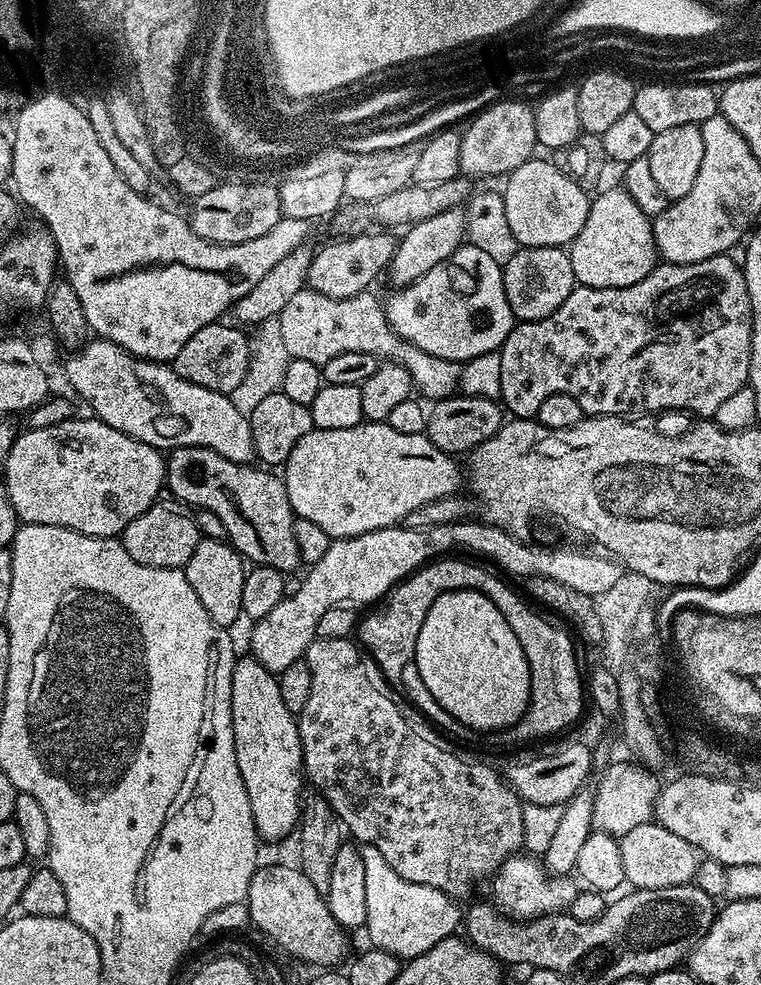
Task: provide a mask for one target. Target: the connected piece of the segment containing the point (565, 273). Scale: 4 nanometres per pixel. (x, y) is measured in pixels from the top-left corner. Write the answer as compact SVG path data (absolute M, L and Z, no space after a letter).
M520 246L514 256L502 267L506 302L510 302L513 317L520 322L541 320L554 314L554 310L558 310L558 306L562 306L562 302L570 298L573 288L577 287L572 257L563 247Z

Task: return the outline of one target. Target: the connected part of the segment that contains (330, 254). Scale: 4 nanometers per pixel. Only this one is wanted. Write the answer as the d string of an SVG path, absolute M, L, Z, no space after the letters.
M365 230L359 234L348 234L336 239L340 240L326 245L325 248L315 249L308 267L307 287L326 298L339 300L354 298L354 294L369 291L373 287L372 283L387 273L388 263L394 258L398 243L397 237L388 230Z

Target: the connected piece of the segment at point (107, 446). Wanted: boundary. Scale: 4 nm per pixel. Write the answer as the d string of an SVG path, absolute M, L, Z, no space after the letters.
M73 418L58 422L54 426L46 426L45 429L28 428L17 435L14 446L10 446L10 454L6 458L6 466L2 470L2 483L6 486L10 506L20 524L49 524L81 532L83 536L116 538L123 533L125 526L134 522L134 518L138 518L138 514L142 514L151 504L155 504L161 499L160 488L162 492L166 484L166 460L161 449L146 446L146 442L138 442L134 438L130 438L130 434L122 434L122 430L114 430L114 426L106 426L106 422L95 418L87 419Z

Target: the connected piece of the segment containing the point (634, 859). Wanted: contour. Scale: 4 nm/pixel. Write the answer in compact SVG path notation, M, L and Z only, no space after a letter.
M649 822L634 827L619 839L622 850L622 870L625 881L633 889L662 890L666 886L682 886L695 881L696 868L701 857L698 849L686 838L678 838L678 834L670 834L655 822Z

